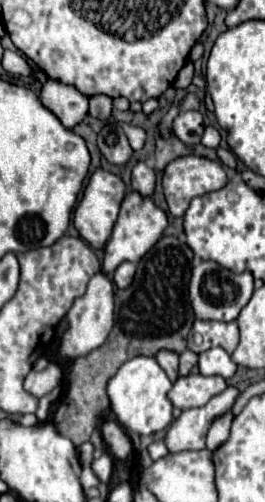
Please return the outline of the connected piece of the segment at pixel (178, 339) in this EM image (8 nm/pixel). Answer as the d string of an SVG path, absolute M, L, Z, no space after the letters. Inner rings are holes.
M162 236L138 262L132 286L126 290L116 290L114 328L106 344L88 356L74 360L72 374L68 372L68 386L62 394L62 402L54 412L54 428L62 436L68 436L76 448L90 440L90 434L100 424L102 412L110 406L106 384L128 358L140 354L154 356L162 348L178 354L186 350L186 336L194 322L192 304L188 298L192 258L192 250L176 236Z

